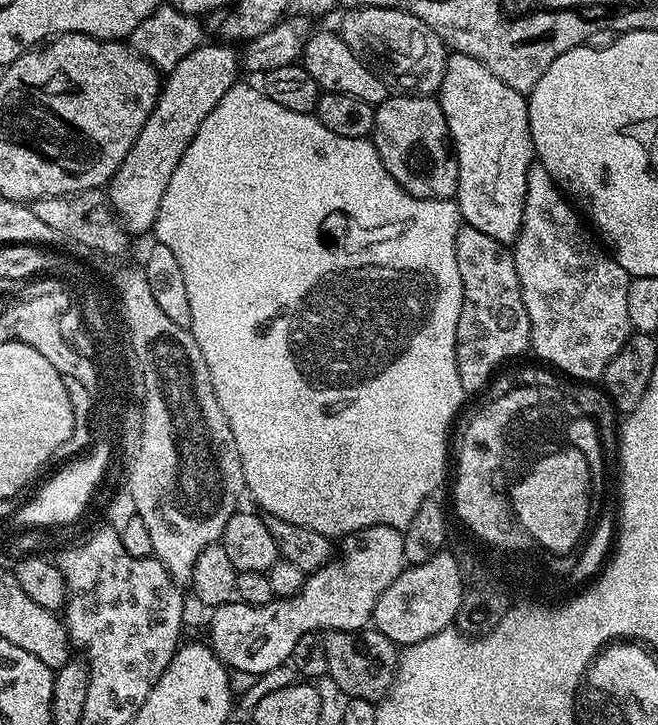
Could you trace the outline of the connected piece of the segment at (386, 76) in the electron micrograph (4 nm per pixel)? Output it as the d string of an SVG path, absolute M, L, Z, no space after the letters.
M354 8L343 15L338 35L381 80L392 86L397 84L400 87L397 89L404 94L432 96L439 93L448 56L438 34L434 34L426 22L402 10Z

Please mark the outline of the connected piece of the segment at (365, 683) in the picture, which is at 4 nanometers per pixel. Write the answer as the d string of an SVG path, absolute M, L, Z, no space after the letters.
M372 626L362 628L358 632L325 631L323 637L326 646L327 679L333 680L345 692L345 697L379 702L387 696L388 691L392 688L392 683L396 681L396 668L400 665L397 645L392 644L390 638L386 638Z

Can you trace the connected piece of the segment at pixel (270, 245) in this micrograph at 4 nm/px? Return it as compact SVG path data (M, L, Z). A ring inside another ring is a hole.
M244 82L228 91L210 110L206 122L200 124L198 134L190 142L182 162L178 162L178 170L170 178L170 186L166 186L166 194L162 194L162 206L158 210L155 239L162 246L170 246L171 252L178 257L178 266L182 266L182 278L186 281L186 295L190 297L190 318L192 319L191 334L206 357L206 366L210 366L210 374L214 382L214 394L218 394L218 402L222 402L222 410L226 410L226 418L230 422L230 430L234 430L234 442L238 446L238 454L244 471L244 483L247 491L261 504L263 511L269 516L277 516L294 526L310 526L310 530L318 530L318 534L329 538L343 538L349 534L362 531L370 526L390 526L401 530L407 528L410 518L418 514L418 506L433 495L432 492L444 480L444 467L448 464L448 427L460 408L460 403L466 400L462 390L462 381L458 378L458 362L456 361L456 335L458 334L458 318L462 314L464 291L462 290L462 273L458 270L458 254L456 239L458 230L462 227L460 208L455 199L427 200L414 198L382 166L376 145L368 138L342 138L342 134L334 134L334 130L326 130L315 115L306 112L286 110L286 106L278 106L274 98L270 98L259 87L247 88Z

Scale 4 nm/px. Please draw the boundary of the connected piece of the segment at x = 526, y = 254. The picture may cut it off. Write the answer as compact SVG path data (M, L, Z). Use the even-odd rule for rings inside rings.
M534 162L526 178L526 206L522 210L522 226L511 254L518 270L522 302L526 306L526 314L532 327L531 351L536 351L542 358L540 360L557 373L565 377L573 376L573 381L596 382L603 377L614 354L622 350L622 346L634 332L627 305L630 277L626 270L622 270L622 266L618 266L611 254L599 243L596 245L592 241L593 233L584 229L579 214L581 215L560 191L554 178L550 178L546 166Z

